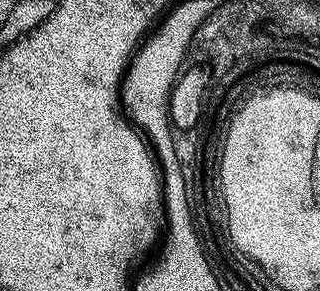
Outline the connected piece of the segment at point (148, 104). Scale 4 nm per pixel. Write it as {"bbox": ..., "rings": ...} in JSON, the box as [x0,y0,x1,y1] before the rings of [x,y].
{"bbox":[121,30,187,219],"rings":[[[156,30],[146,40],[147,55],[139,53],[132,58],[129,70],[123,77],[121,103],[126,114],[149,140],[158,162],[161,164],[161,182],[165,192],[165,207],[175,207],[175,219],[183,219],[183,179],[179,179],[179,167],[175,167],[175,151],[171,151],[171,139],[167,139],[167,83],[179,67],[179,55],[183,55],[187,43],[175,43],[171,35]]]}

